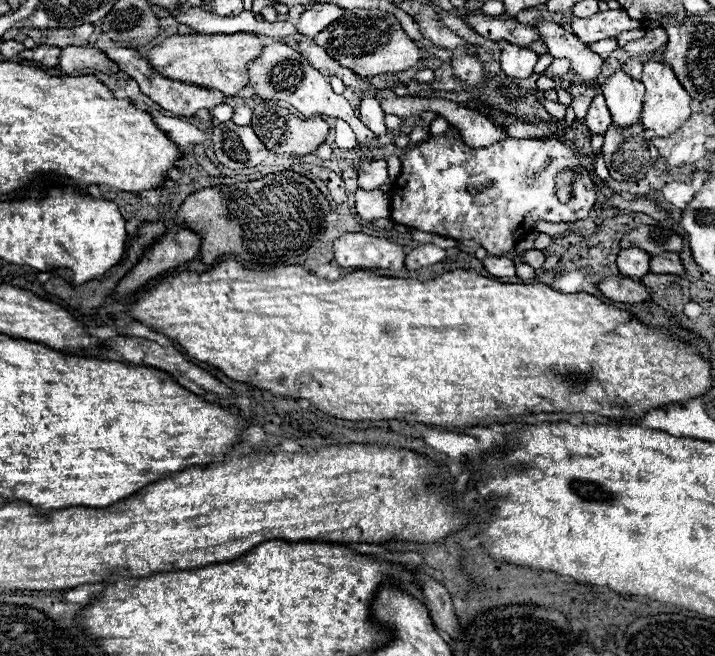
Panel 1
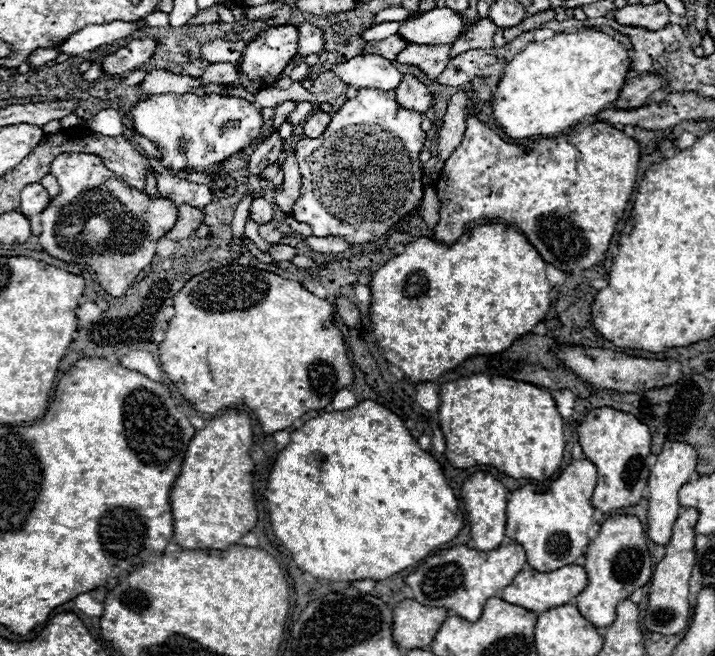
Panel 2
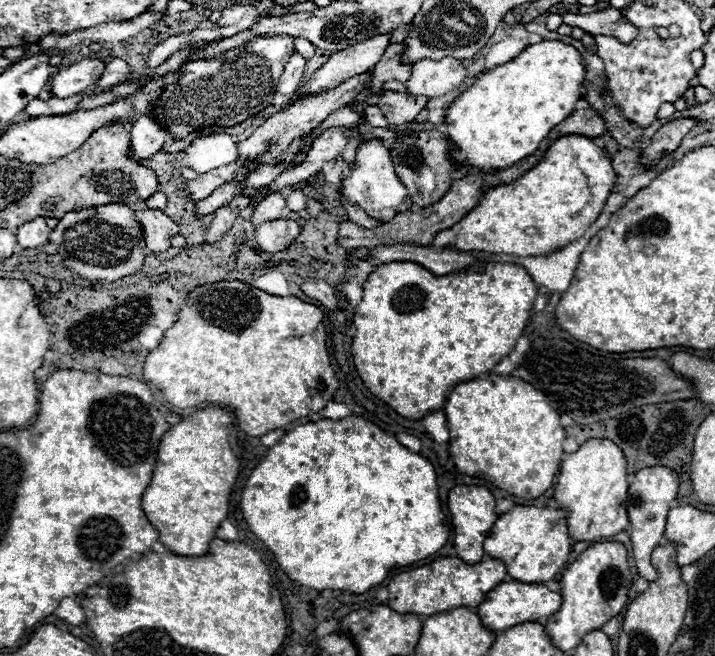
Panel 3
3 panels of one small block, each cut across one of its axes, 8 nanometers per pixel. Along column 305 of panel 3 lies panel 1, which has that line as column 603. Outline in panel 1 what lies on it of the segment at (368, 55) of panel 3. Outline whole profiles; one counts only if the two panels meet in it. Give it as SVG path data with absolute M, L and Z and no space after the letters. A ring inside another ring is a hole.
M622 70L614 72L606 78L602 86L602 94L608 102L612 124L616 128L628 128L640 122L642 118L642 102L644 102L644 84L632 80Z

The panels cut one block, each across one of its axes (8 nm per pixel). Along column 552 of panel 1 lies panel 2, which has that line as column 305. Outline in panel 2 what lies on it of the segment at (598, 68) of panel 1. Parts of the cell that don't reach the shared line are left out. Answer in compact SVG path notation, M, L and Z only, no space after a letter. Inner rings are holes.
M304 22L298 26L298 56L306 58L308 54L318 54L324 48L324 40L322 40L322 32L318 28L314 28L312 24Z

